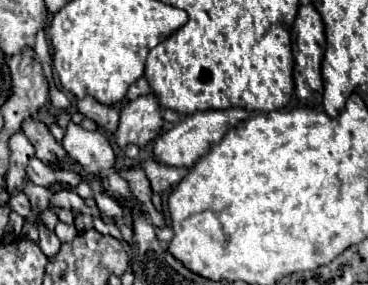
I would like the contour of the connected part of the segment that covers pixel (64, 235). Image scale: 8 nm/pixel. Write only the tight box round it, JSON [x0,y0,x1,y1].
[55,221,78,243]

